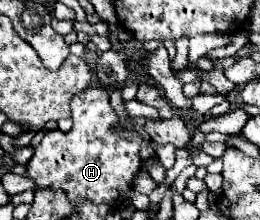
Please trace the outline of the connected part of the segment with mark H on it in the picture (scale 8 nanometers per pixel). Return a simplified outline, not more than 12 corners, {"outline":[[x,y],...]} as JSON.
{"outline":[[108,91],[71,103],[46,131],[26,175],[74,203],[124,201],[140,169],[144,117],[122,121]]}

